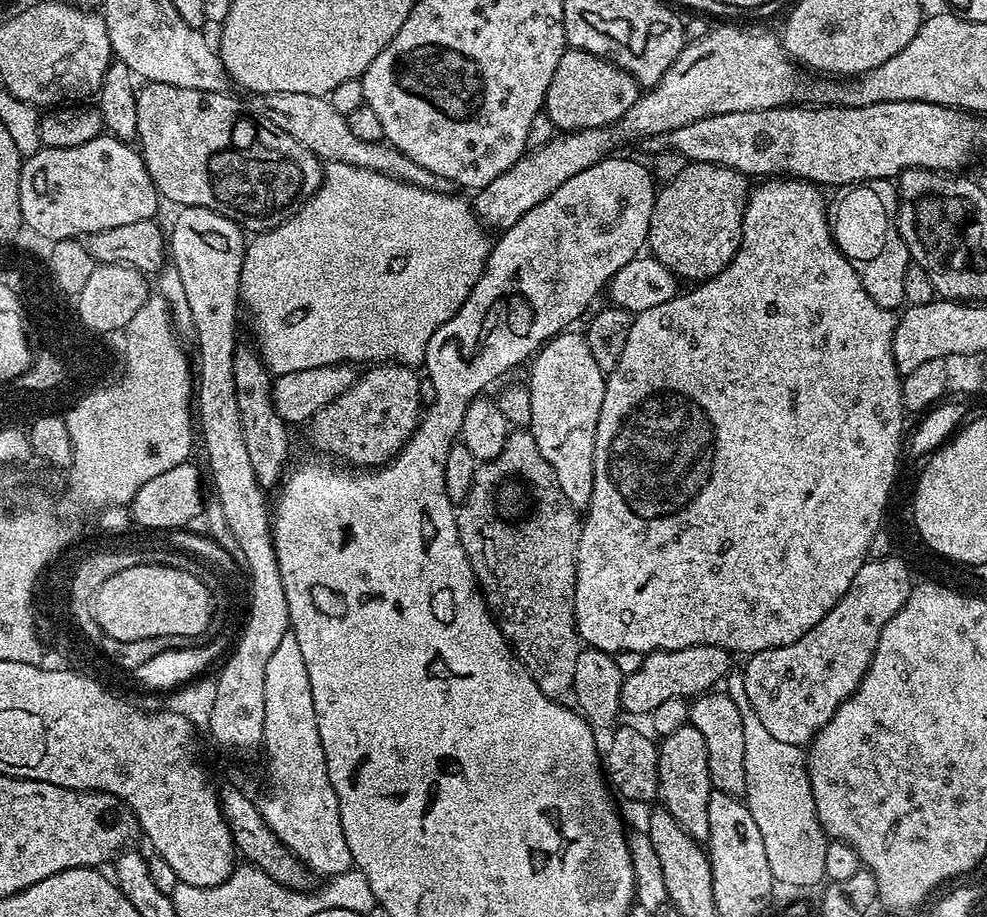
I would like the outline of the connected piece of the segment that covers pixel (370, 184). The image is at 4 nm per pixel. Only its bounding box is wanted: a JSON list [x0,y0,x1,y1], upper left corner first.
[240,160,493,377]

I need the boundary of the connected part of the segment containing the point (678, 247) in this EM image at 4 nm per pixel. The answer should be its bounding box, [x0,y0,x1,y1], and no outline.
[647,162,749,281]

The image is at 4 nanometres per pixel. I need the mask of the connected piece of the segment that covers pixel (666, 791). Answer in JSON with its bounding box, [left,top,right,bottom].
[658,722,714,842]

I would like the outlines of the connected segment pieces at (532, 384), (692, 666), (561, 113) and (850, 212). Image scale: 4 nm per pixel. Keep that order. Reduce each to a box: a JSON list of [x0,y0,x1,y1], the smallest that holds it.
[[526,330,606,510],[620,644,733,717],[543,48,641,132],[830,180,910,309]]

